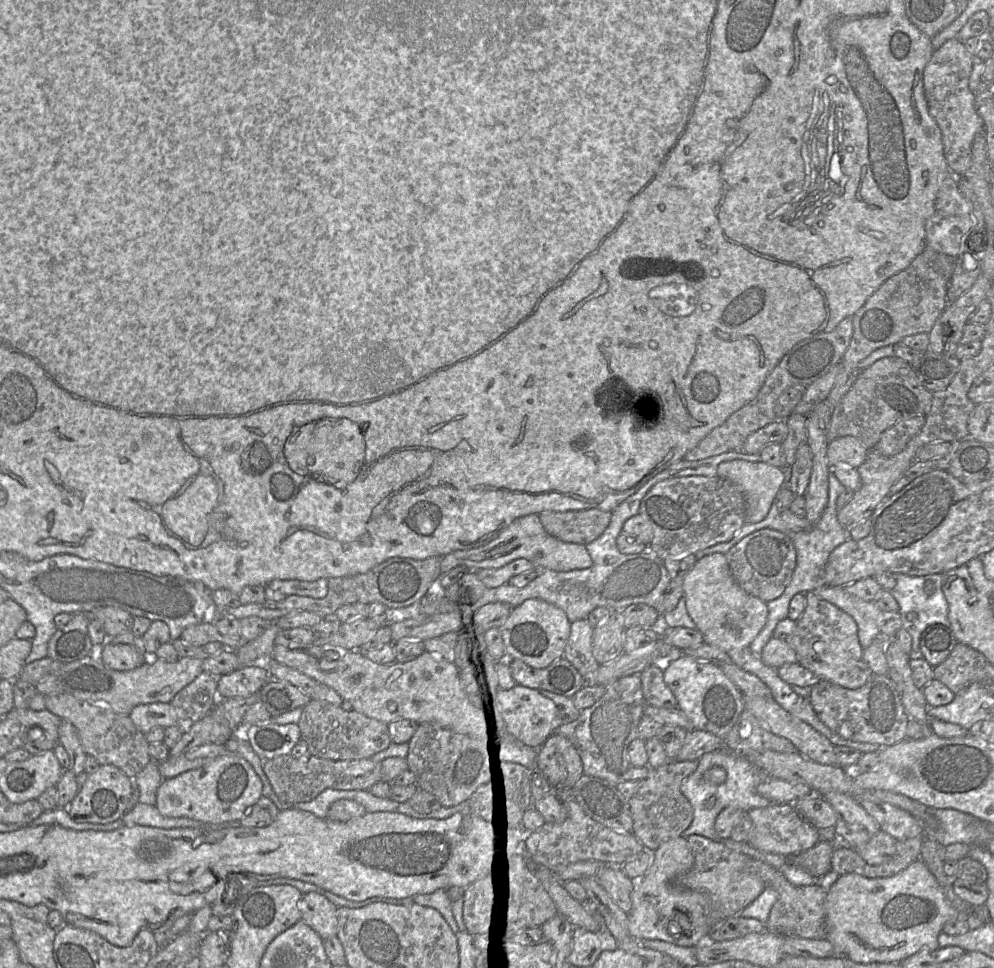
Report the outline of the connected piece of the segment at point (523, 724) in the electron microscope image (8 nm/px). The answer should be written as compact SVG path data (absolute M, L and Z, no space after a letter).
M517 685L503 697L504 718L512 729L513 739L525 745L540 748L562 725L569 724L580 715L573 697Z

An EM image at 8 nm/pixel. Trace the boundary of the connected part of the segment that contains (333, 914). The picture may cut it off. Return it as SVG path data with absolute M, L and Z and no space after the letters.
M315 892L303 894L298 904L301 920L322 940L337 934L337 906Z

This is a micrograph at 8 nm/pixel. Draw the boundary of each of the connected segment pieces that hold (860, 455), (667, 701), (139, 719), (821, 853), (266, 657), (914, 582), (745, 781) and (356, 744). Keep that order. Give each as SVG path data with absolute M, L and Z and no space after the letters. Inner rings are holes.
M850 435L842 436L828 443L828 464L830 468L832 466L857 468L865 461L869 450L858 438Z
M651 665L641 673L642 690L644 700L658 708L673 708L677 706L677 700L664 681L664 665Z
M171 703L141 704L132 709L129 717L143 734L155 727L164 730L178 725L178 717Z
M821 840L813 848L790 856L790 861L821 879L832 871L831 858L838 845L835 841Z
M271 623L256 639L245 641L238 649L233 650L240 662L240 668L259 666L268 670L275 637L279 631L277 624Z
M900 573L894 574L896 584L891 590L891 594L899 605L898 612L902 618L903 628L907 630L912 638L912 652L919 654L920 637L927 627L937 623L950 625L948 603L944 593L942 593L942 575L909 576ZM934 587L937 591L936 603L933 603L931 600L934 597Z
M726 747L704 754L697 760L696 770L684 780L681 785L682 793L690 801L694 817L690 827L683 833L685 837L690 835L702 835L712 840L722 841L728 848L741 852L751 858L760 859L764 852L753 848L747 842L735 841L732 838L721 838L715 829L715 821L718 814L726 807L734 807L749 812L752 809L770 805L770 801L757 793L757 786L767 780L770 775L763 769L751 763L742 754L732 752ZM713 767L721 767L727 772L727 779L722 784L713 784L705 780L705 773Z
M312 700L303 707L298 726L310 755L331 761L371 758L391 744L387 724L322 700Z

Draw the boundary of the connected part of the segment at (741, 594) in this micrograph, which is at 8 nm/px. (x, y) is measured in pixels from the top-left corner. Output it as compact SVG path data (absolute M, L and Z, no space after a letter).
M713 553L697 560L683 581L686 609L706 644L728 652L749 647L767 623L767 603L742 589L731 575L726 556Z

